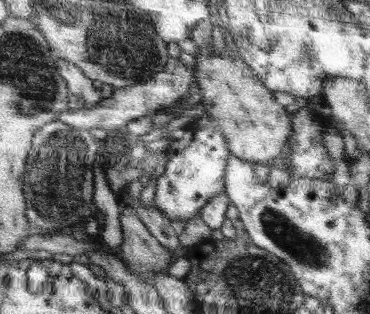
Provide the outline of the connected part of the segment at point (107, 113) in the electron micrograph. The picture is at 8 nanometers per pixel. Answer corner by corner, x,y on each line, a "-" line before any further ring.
170,56
163,71
155,73
151,76
151,79
141,84
137,83
129,87
124,87
123,89
114,89
111,96
103,98
98,106
62,111
56,120
66,123
71,127
88,131
89,129
105,130
111,134
115,129
125,127
131,120
155,114
157,111
161,111
184,98
194,81
194,72
192,69
191,67
185,67
179,59

